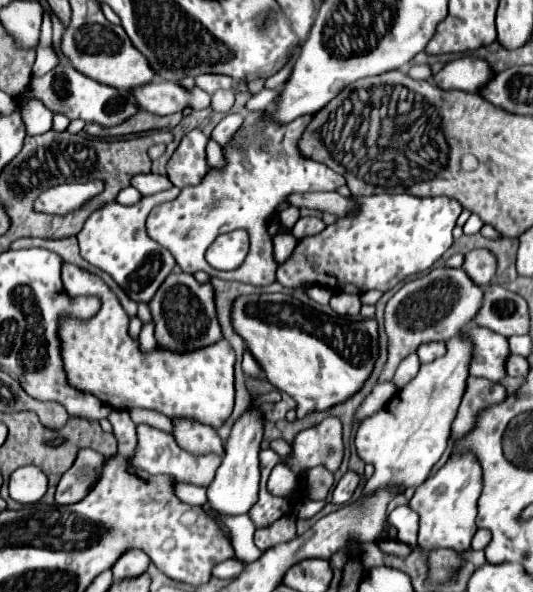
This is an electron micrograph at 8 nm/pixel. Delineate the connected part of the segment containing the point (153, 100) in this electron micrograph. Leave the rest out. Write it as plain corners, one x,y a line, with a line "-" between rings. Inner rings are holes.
155,80
135,88
133,96
137,98
141,110
147,110
157,116
183,112
185,108
203,110
211,104
211,96
207,92
201,92
201,88
195,86
193,90
185,90
179,82
165,80

